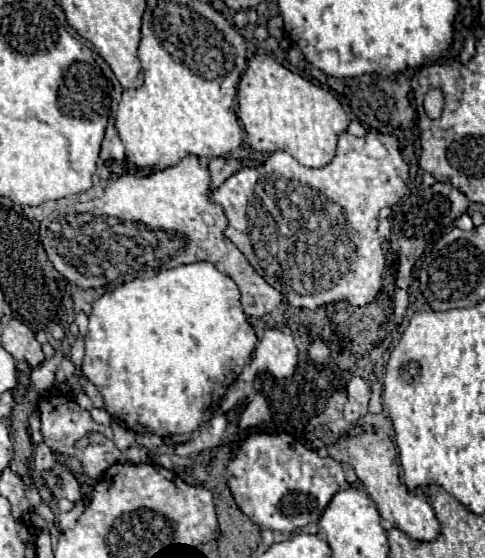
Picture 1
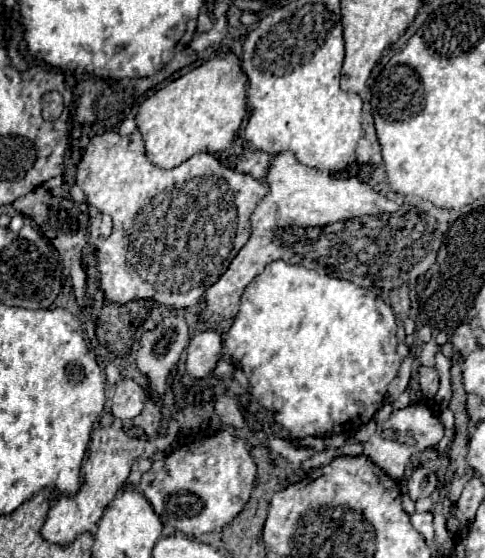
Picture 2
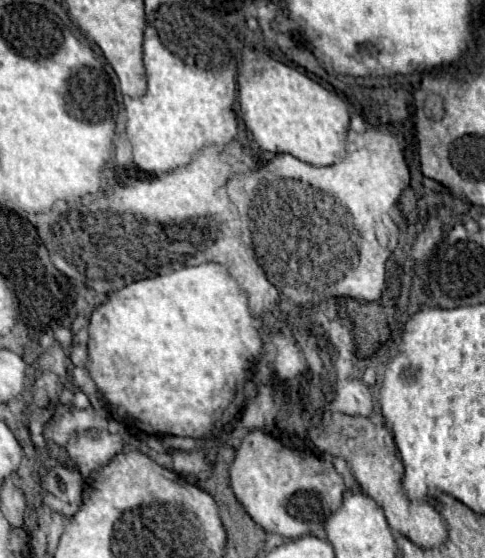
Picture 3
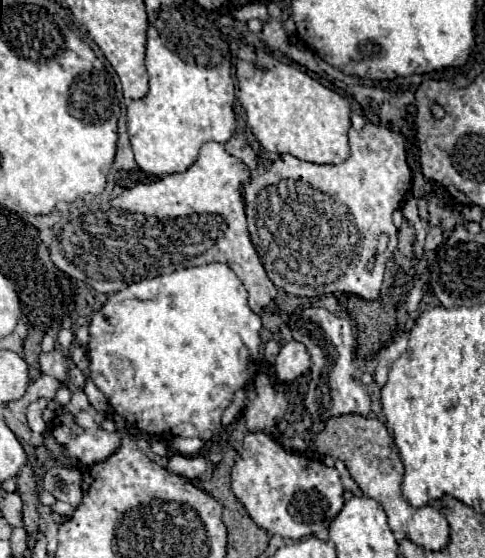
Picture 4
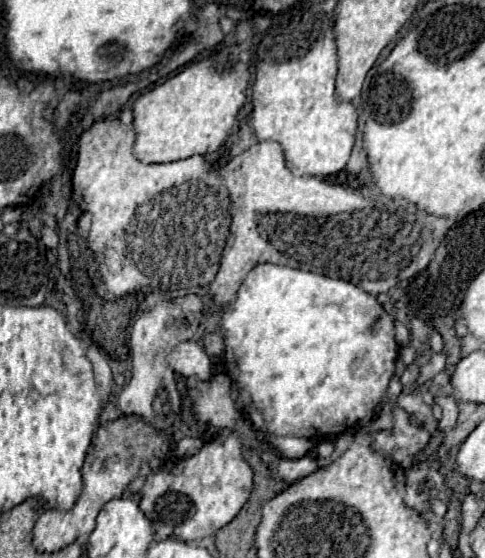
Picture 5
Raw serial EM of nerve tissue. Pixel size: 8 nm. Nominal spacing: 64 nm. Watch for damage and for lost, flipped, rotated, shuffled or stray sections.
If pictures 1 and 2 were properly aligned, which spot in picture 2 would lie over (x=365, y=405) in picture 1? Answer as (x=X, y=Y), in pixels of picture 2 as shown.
(x=119, y=405)

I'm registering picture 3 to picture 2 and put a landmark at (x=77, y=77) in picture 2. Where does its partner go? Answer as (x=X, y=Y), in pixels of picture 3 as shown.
(x=407, y=77)

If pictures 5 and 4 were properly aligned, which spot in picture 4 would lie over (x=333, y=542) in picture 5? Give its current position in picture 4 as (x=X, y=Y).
(x=151, y=542)

